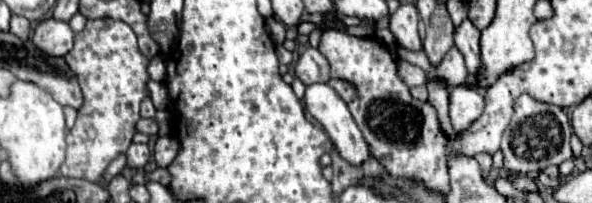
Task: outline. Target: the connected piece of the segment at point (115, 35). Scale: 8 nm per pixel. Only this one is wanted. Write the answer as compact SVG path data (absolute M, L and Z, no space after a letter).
M93 19L87 21L85 29L75 35L75 47L65 55L67 65L77 75L81 89L85 91L85 103L77 113L75 127L67 133L67 159L61 165L61 175L65 177L81 177L99 183L105 167L127 147L131 145L133 135L137 133L135 125L139 121L139 105L145 97L149 97L149 73L147 65L149 59L139 51L137 37L127 23L113 21L113 19Z

